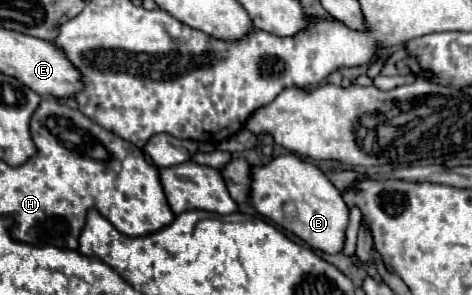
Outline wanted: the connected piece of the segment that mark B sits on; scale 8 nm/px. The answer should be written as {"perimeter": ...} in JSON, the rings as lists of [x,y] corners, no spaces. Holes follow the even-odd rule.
{"perimeter":[[[280,155],[280,157],[274,157],[264,167],[252,167],[250,201],[260,215],[274,221],[276,225],[282,225],[290,233],[298,235],[310,247],[324,253],[340,253],[344,249],[350,209],[344,203],[342,193],[312,163],[304,163],[294,155]],[[286,201],[292,201],[298,209],[298,217],[294,221],[284,219],[282,207]]]}

